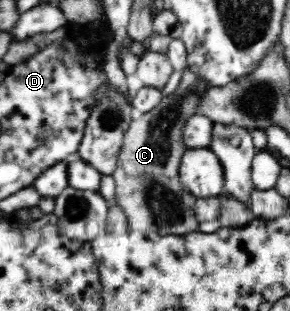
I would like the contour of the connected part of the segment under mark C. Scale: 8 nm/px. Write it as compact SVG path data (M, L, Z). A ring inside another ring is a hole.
M191 69L185 70L174 91L162 96L160 103L148 113L135 114L125 132L115 173L117 185L114 203L121 206L129 218L129 230L154 227L162 236L185 237L200 232L196 220L196 198L180 180L180 164L187 145L183 141L185 122L199 113L197 104L209 84Z

